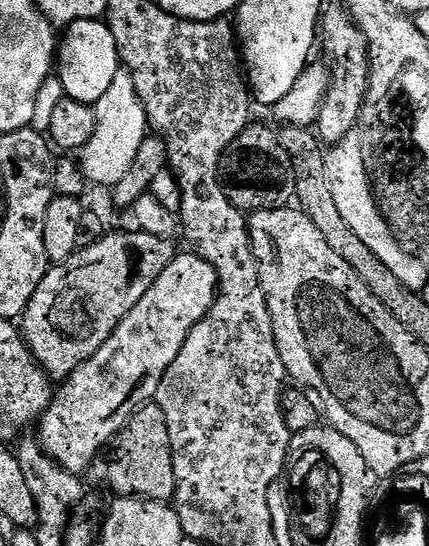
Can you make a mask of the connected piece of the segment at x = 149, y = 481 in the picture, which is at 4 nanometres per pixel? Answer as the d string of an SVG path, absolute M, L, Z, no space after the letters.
M149 402L133 412L128 425L116 435L111 445L112 464L104 468L104 476L112 480L117 497L135 496L161 502L176 499L176 475L170 446L170 430L166 430L166 414L154 402Z

